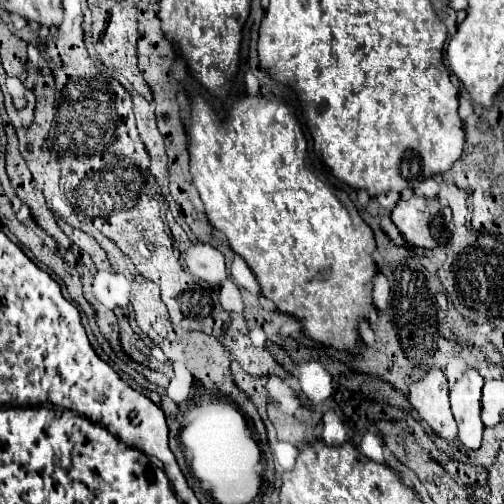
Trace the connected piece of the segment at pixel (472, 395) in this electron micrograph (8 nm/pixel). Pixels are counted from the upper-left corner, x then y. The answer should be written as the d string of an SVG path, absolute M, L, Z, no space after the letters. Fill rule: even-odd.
M466 370L464 376L450 390L452 416L458 424L458 438L468 450L478 450L482 442L484 424L480 420L480 392L482 376L476 370Z

